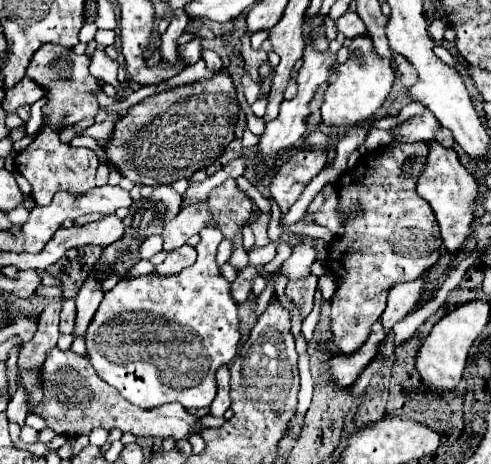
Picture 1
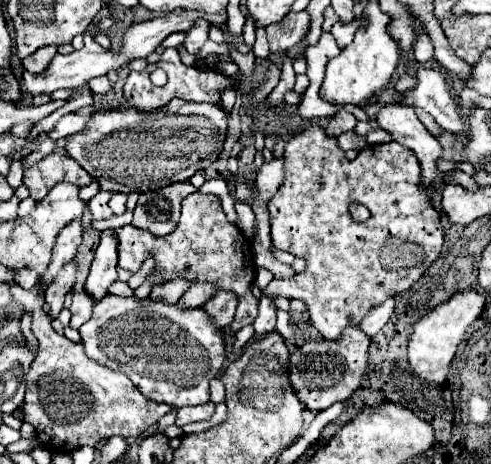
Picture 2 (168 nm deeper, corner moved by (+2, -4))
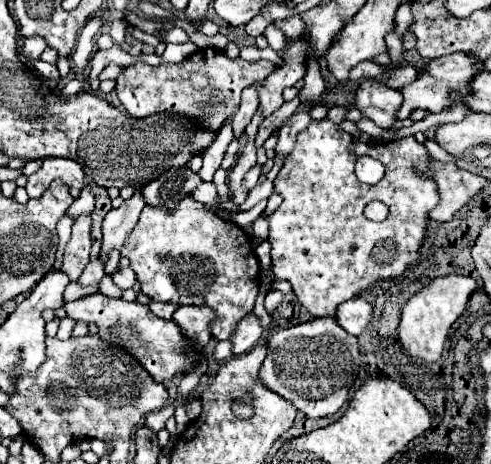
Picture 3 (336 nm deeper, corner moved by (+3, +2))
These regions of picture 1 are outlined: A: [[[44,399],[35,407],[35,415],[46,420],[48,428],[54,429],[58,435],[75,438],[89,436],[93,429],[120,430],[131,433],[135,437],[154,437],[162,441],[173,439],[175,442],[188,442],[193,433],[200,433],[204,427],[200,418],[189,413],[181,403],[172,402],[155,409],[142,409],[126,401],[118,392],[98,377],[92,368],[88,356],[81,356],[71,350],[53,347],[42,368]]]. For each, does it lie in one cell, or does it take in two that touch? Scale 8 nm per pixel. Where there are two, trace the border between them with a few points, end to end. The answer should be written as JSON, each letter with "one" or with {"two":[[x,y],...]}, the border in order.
{"A":"one"}

